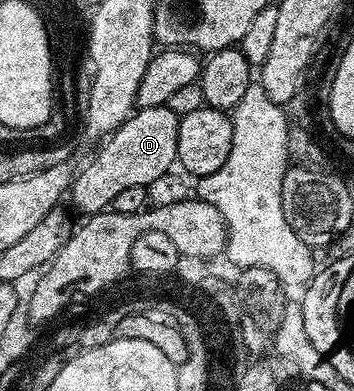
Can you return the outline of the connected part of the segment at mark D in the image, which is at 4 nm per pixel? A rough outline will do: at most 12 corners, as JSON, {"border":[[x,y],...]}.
{"border":[[134,112],[73,181],[85,215],[177,161],[179,118]]}

